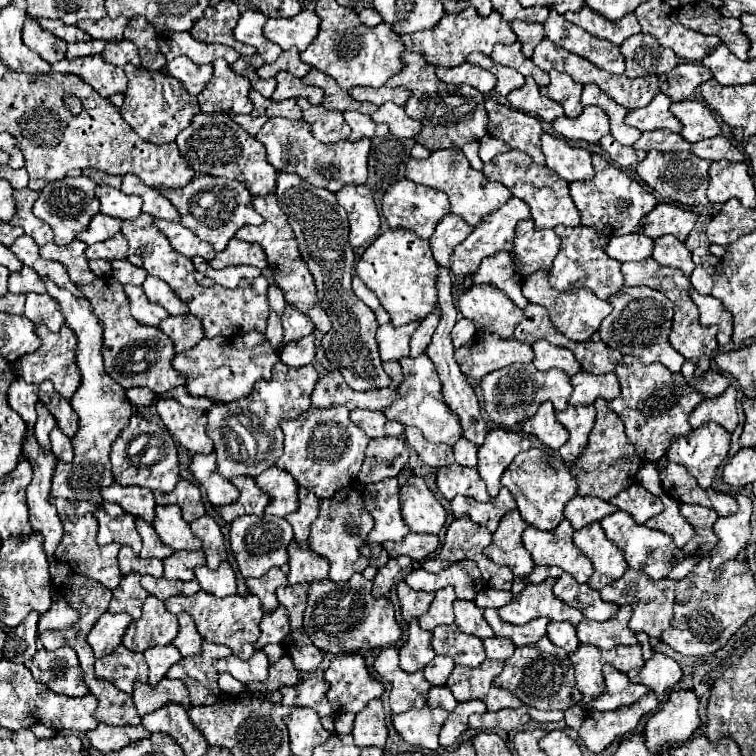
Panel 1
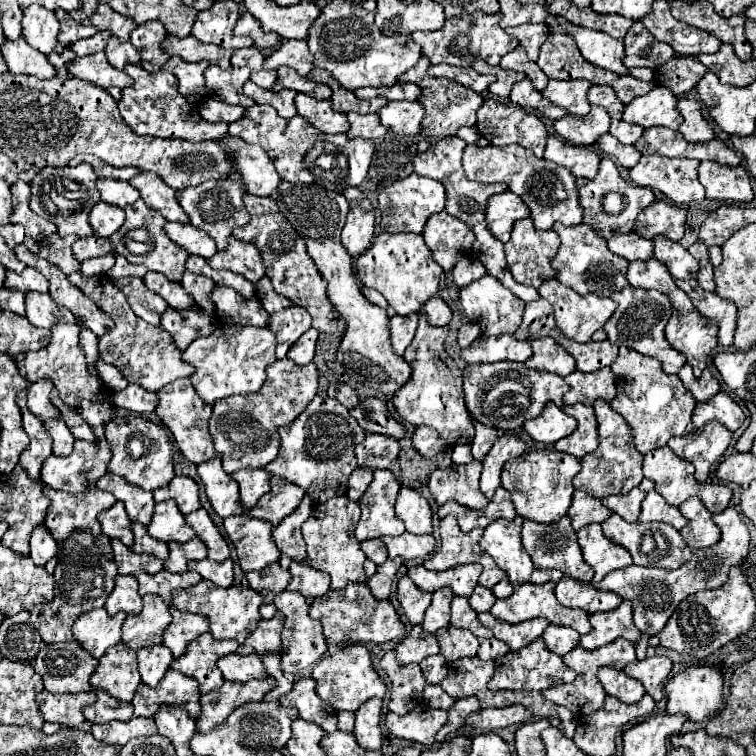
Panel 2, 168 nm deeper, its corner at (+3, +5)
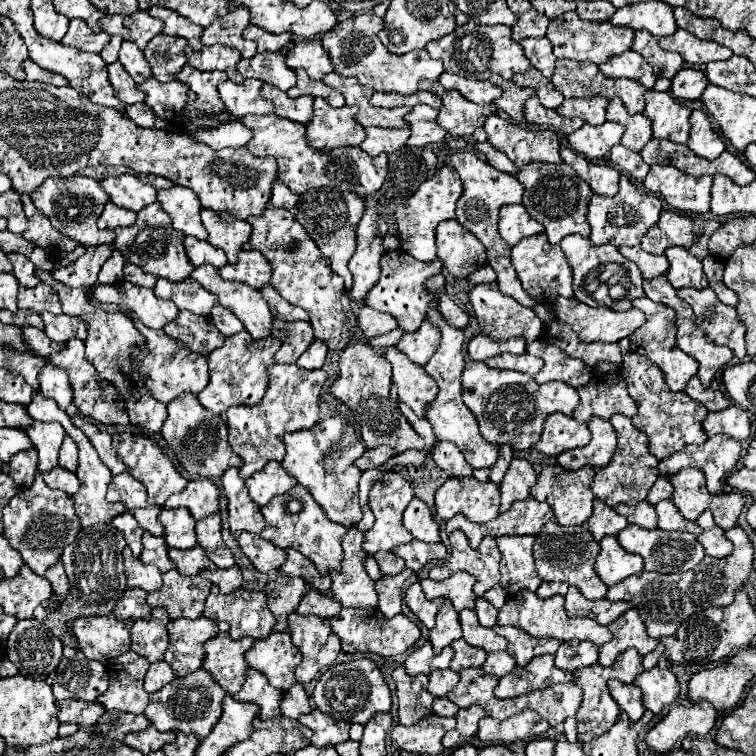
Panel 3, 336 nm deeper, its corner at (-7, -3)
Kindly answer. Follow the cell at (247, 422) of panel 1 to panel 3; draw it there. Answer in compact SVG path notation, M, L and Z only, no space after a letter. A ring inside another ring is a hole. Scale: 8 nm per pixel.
M272 364L268 366L268 390L260 404L256 406L232 406L228 416L228 442L232 450L244 460L244 466L240 468L240 478L250 478L254 472L260 472L270 460L282 460L284 458L284 442L282 436L286 432L298 432L312 428L318 422L318 394L326 382L324 370L302 370L296 364Z

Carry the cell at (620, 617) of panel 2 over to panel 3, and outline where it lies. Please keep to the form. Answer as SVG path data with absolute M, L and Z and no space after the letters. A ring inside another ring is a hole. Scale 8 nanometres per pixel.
M630 608L620 618L616 618L608 626L608 630L612 632L614 638L610 642L606 642L604 646L600 646L600 660L598 662L602 666L612 666L616 656L628 648L636 648L640 656L646 656L648 652L652 652L660 644L656 638L650 638L646 634L646 626L634 608Z

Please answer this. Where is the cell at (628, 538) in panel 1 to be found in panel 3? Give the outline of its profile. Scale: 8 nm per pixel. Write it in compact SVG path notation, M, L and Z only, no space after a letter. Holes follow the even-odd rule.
M628 524L620 534L618 534L620 546L632 554L640 554L644 558L644 570L648 572L686 572L694 568L706 554L700 542L694 538L690 532L666 532L660 528L640 528L636 524Z

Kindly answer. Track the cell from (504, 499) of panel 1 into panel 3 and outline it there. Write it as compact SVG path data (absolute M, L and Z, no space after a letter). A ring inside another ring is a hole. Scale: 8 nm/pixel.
M534 498L516 502L508 512L500 514L488 524L474 524L468 522L462 514L456 514L452 520L446 522L446 530L462 530L470 542L472 548L478 546L478 542L484 536L504 536L504 534L540 534L540 528L552 518L552 508L546 502L536 502Z

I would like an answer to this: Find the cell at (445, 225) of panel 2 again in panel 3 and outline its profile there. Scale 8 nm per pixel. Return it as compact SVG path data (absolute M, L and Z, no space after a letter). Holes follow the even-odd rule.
M444 220L436 228L438 260L454 278L466 278L486 264L486 246L456 220Z

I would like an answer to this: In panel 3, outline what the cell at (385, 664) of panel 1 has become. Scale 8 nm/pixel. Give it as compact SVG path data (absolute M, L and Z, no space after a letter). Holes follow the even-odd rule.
M398 666L392 674L396 682L396 696L398 696L398 716L400 724L412 726L420 718L432 712L432 694L428 688L428 676L408 676L404 666Z

